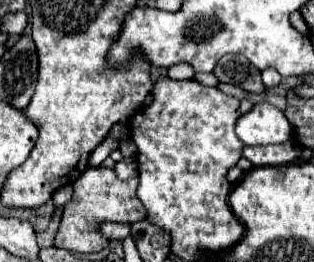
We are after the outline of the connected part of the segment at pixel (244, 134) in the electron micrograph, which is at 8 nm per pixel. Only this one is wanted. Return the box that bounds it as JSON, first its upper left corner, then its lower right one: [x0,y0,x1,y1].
[236,101,292,145]

